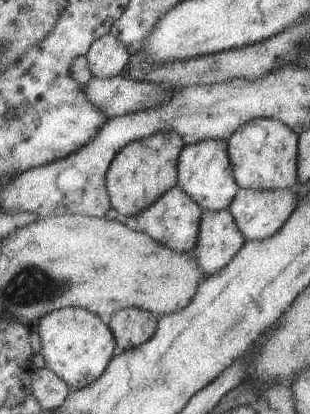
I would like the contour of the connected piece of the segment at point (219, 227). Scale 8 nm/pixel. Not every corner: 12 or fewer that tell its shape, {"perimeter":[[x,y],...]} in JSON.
{"perimeter":[[229,209],[203,211],[191,254],[205,276],[245,241]]}

